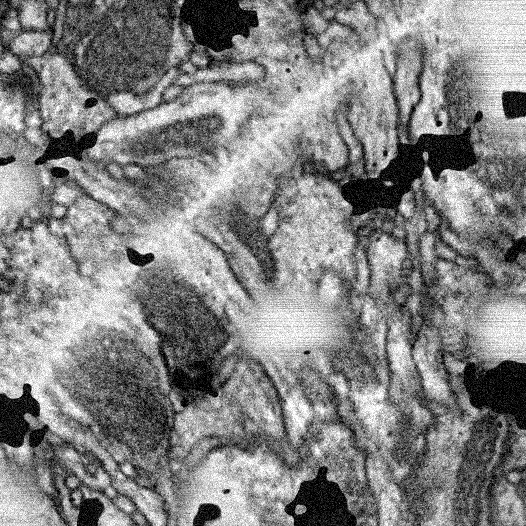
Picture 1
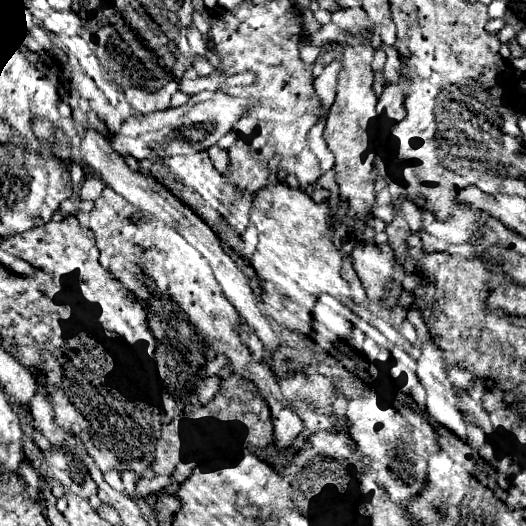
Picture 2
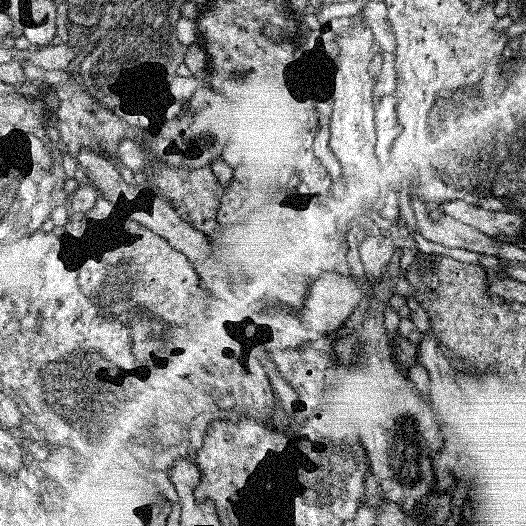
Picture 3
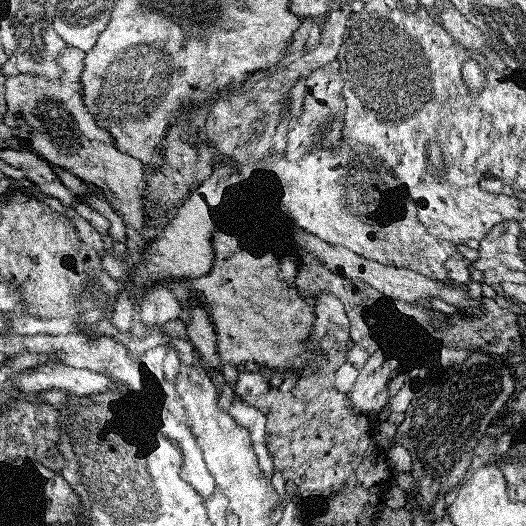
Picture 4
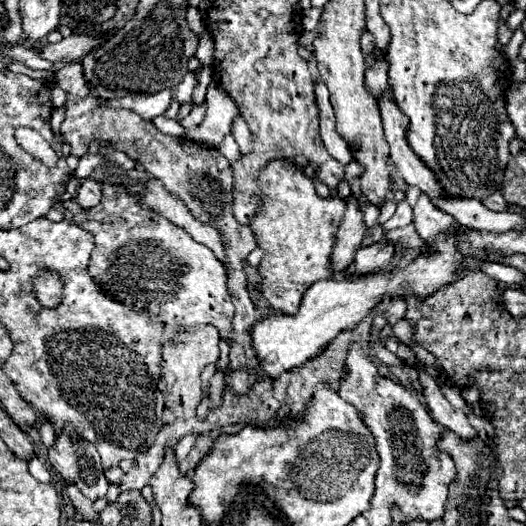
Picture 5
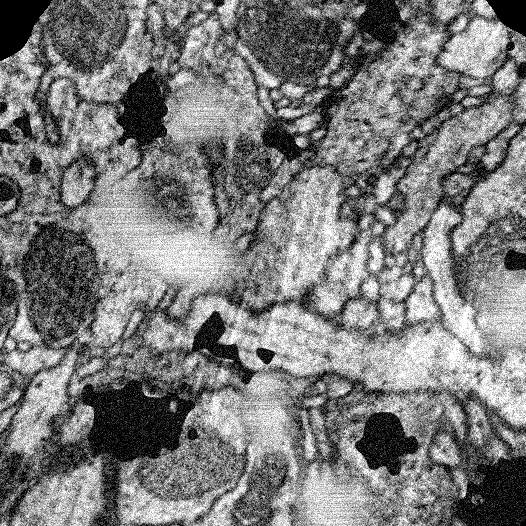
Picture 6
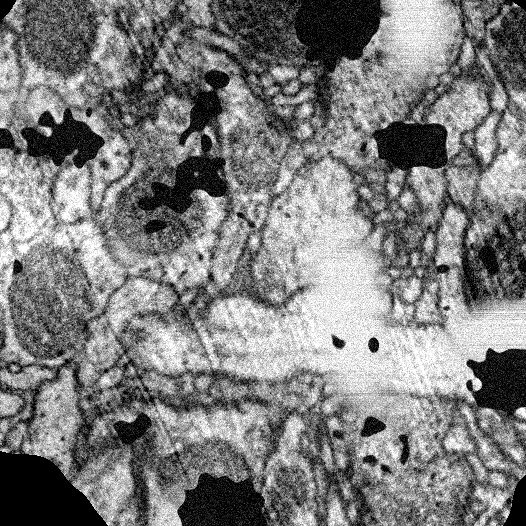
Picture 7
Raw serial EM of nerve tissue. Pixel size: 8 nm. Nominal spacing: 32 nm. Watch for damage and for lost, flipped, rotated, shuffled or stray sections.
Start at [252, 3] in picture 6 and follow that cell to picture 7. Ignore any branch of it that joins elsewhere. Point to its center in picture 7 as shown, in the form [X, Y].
[283, 26]

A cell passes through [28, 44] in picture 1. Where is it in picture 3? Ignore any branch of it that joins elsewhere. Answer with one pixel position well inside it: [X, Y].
[51, 58]

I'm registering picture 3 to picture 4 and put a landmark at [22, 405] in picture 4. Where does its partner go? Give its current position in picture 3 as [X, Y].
[520, 203]

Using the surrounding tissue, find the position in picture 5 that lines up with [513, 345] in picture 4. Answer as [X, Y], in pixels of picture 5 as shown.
[74, 97]

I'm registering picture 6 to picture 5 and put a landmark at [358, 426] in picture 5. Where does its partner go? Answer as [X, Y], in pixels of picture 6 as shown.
[236, 448]

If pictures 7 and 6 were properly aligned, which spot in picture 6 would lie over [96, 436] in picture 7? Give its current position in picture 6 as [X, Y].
[76, 427]

